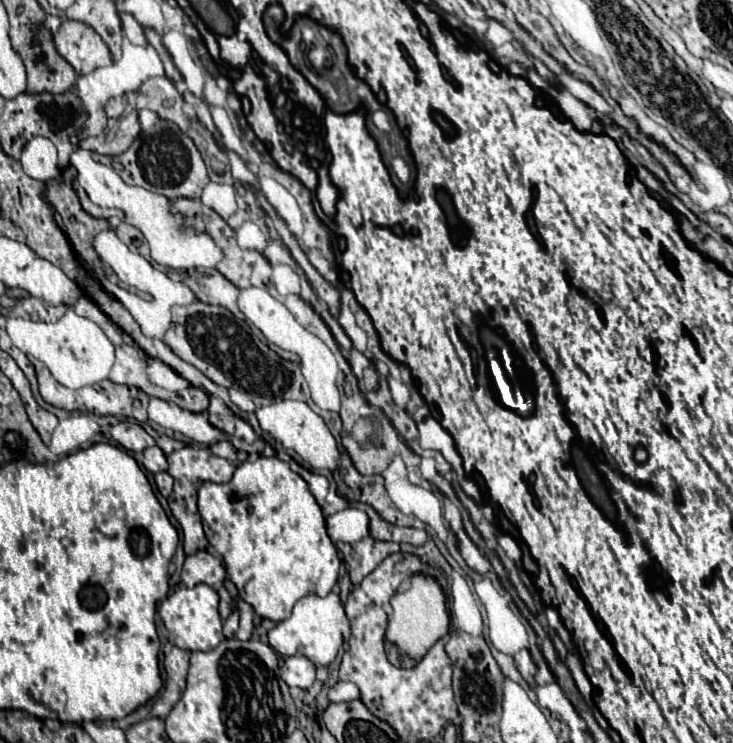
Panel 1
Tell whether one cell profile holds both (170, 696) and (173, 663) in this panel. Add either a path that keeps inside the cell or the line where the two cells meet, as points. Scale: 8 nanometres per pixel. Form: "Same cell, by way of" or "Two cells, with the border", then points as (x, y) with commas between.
Same cell, by way of (175, 680)

